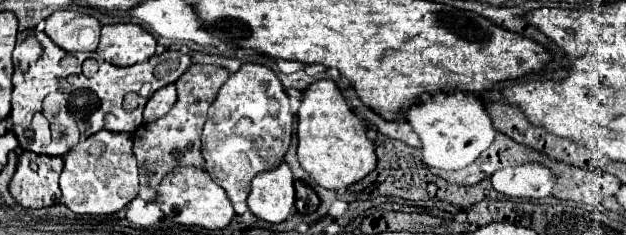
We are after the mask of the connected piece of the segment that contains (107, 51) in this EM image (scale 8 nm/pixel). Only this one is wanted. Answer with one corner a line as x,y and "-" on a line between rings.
117,23
103,25
97,53
113,65
127,67
151,59
151,55
155,55
155,47
157,41
149,31
133,23

